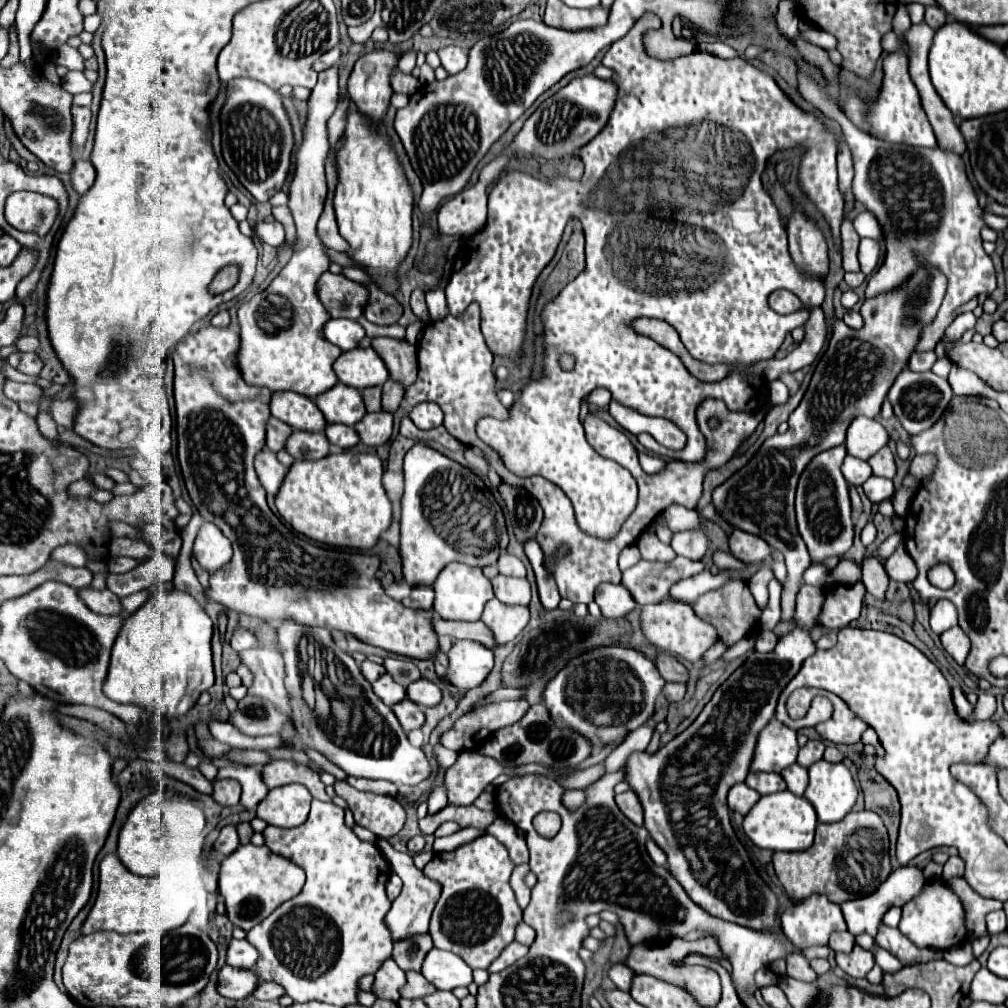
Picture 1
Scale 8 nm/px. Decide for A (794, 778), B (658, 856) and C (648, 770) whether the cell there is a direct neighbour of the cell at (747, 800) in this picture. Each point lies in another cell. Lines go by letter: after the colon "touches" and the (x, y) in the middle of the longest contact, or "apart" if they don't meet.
A: apart
B: apart
C: touches (728, 792)

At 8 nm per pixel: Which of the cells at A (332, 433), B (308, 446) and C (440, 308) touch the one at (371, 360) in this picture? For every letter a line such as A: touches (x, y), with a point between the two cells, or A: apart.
A: apart
B: apart
C: apart

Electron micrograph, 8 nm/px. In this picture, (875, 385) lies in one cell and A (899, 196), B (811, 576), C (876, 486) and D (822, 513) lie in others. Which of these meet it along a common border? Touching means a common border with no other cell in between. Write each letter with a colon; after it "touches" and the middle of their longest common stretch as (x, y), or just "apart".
A: touches (906, 283)
B: touches (803, 573)
C: apart
D: touches (794, 499)

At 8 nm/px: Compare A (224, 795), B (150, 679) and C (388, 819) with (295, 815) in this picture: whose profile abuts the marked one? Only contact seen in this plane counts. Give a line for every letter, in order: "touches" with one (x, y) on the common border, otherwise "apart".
A: apart
B: apart
C: apart

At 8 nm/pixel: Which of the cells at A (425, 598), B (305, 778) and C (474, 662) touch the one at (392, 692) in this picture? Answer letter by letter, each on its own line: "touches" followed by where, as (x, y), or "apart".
A: apart
B: apart
C: apart

